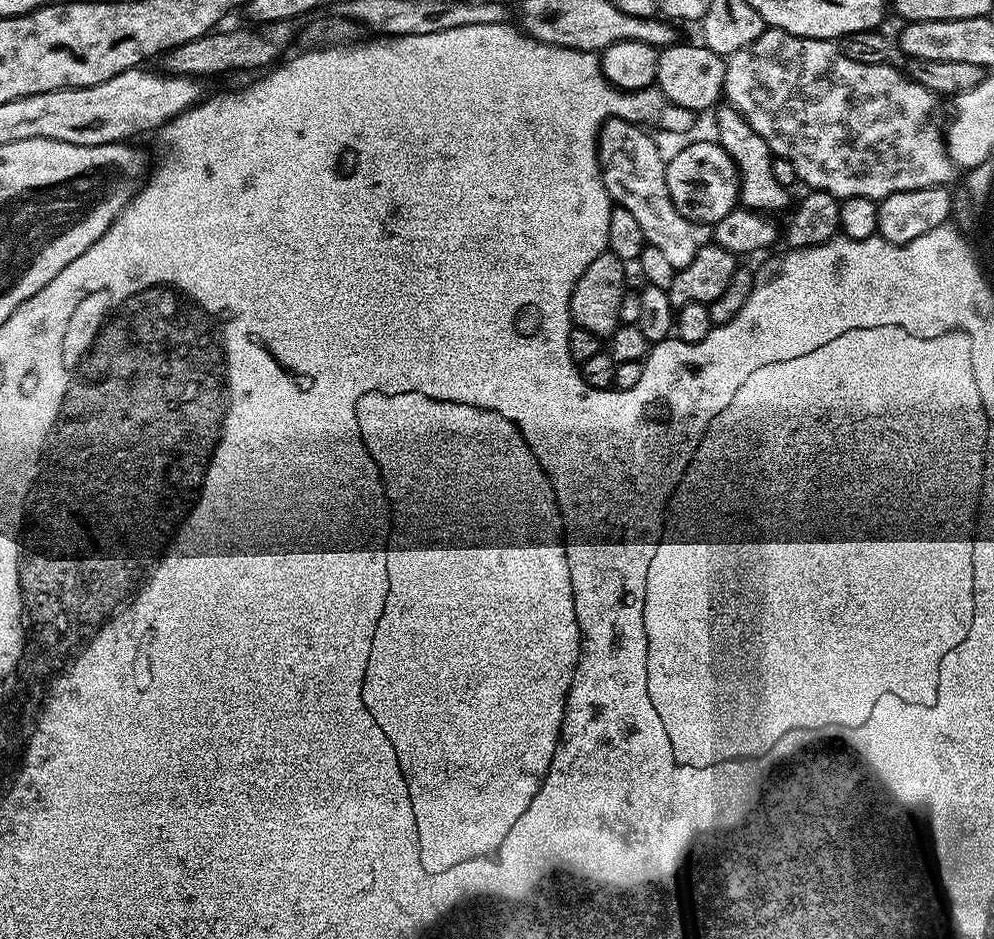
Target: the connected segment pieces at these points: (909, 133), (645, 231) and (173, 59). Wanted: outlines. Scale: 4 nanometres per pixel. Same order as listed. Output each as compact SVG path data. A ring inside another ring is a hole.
M764 36L754 38L754 42L750 42L750 46L746 46L742 50L738 50L732 56L727 57L726 60L726 78L724 79L724 94L723 99L727 101L731 107L738 110L738 114L742 114L742 118L746 118L746 122L750 122L750 126L760 137L762 142L766 142L766 146L772 151L773 157L788 160L790 166L794 166L796 171L796 179L802 185L807 186L812 190L819 190L822 192L829 192L834 194L840 200L846 198L870 198L877 202L885 200L890 194L898 194L899 192L905 192L906 190L922 190L923 188L942 188L951 185L951 180L958 175L958 169L956 163L948 157L947 147L942 139L941 129L936 129L936 103L938 103L938 97L935 92L926 90L926 86L918 86L918 82L914 82L908 76L904 75L903 71L899 67L892 68L891 63L879 64L878 66L866 66L863 62L854 62L850 58L846 58L838 51L837 45L830 40L815 40L814 38L806 38L805 36L797 36L795 38L780 38L784 40L768 40Z
M614 118L600 125L600 137L596 140L596 153L600 159L600 176L613 205L630 210L630 215L642 225L642 234L651 247L662 250L670 266L678 270L690 266L694 254L698 254L702 240L696 237L697 225L687 220L674 206L670 190L666 186L666 156L643 132L639 123Z
M283 20L277 24L265 24L262 30L252 30L256 32L247 32L244 28L237 32L213 30L202 38L182 42L182 46L170 49L166 54L167 71L173 76L205 78L204 76L220 76L223 72L244 72L247 68L267 69L283 57L280 55L287 50L288 43L292 40L292 28L289 21Z

